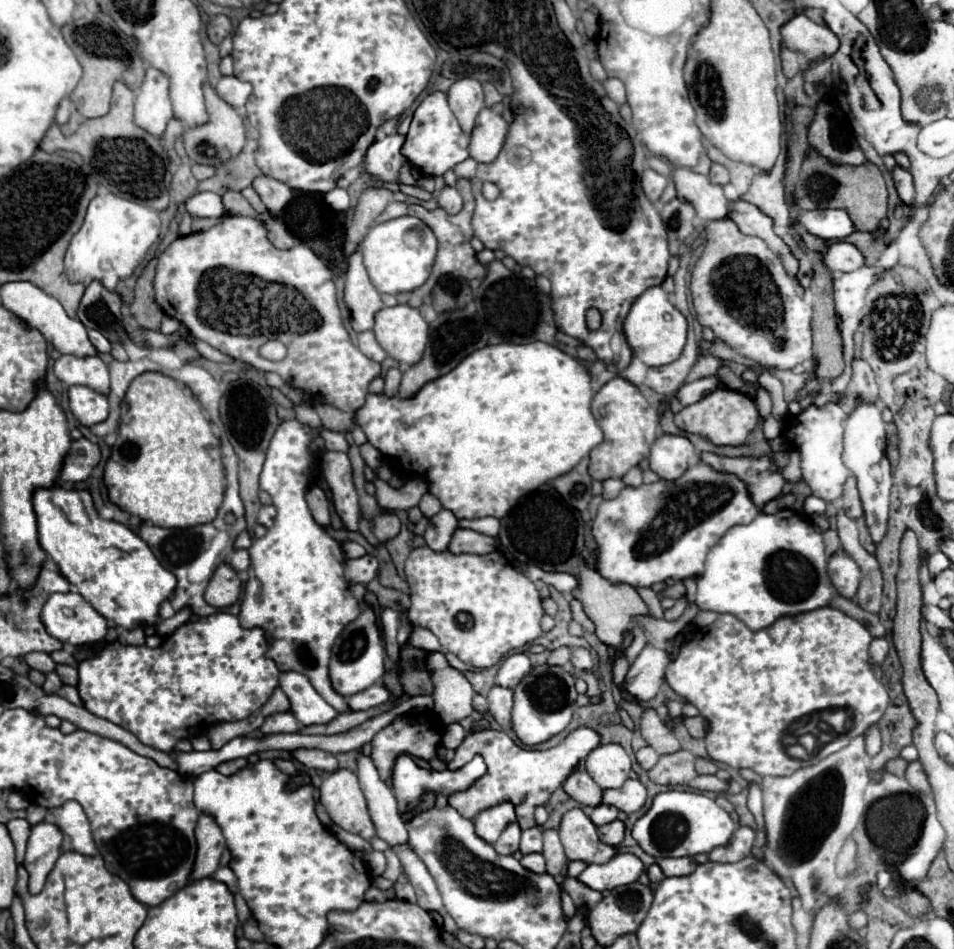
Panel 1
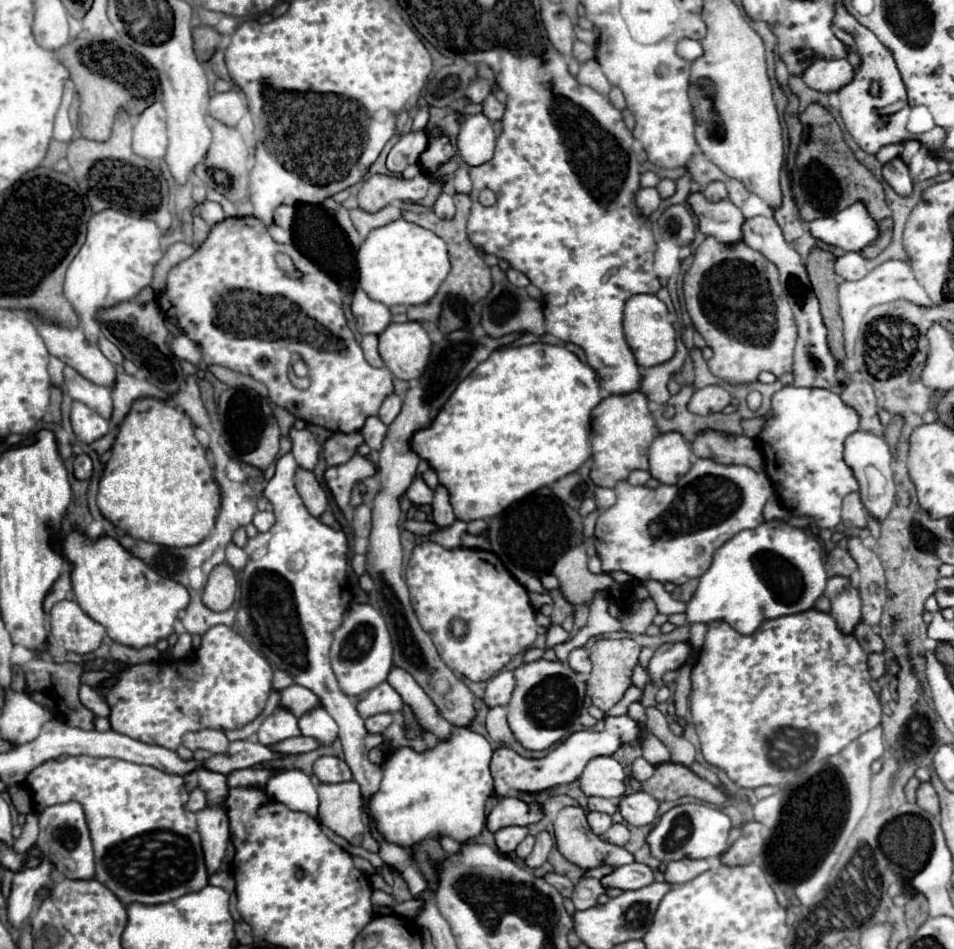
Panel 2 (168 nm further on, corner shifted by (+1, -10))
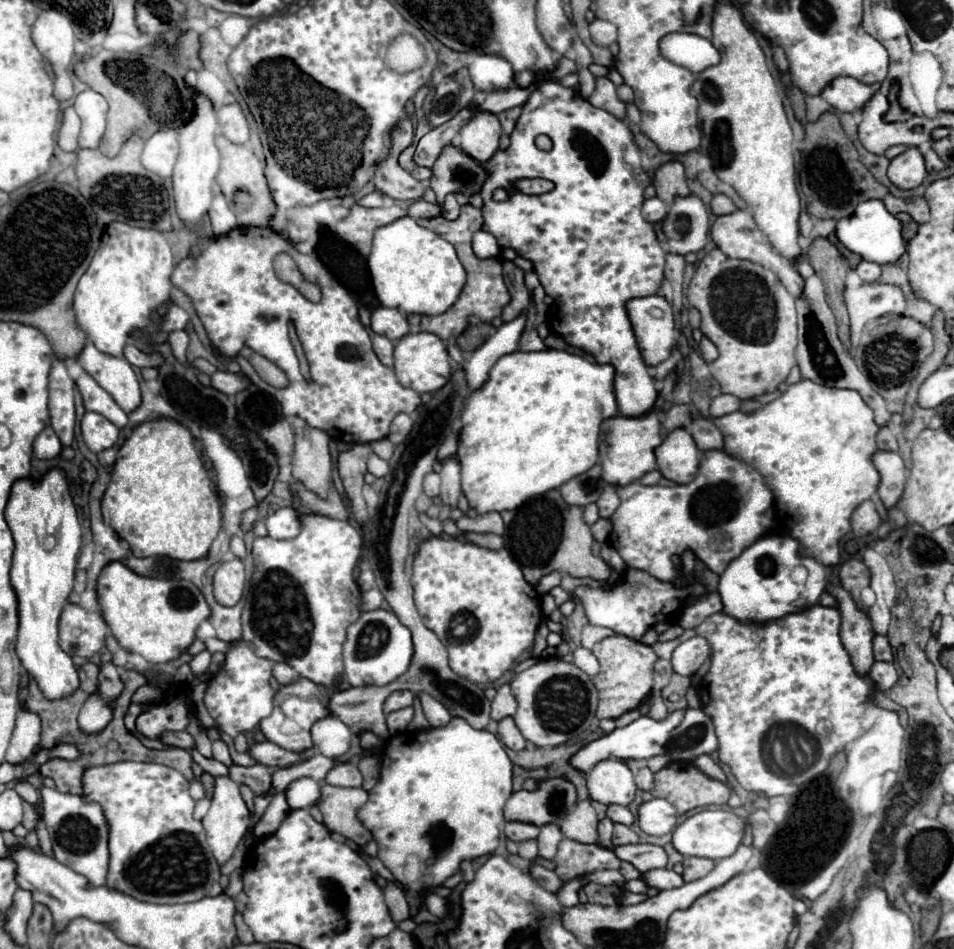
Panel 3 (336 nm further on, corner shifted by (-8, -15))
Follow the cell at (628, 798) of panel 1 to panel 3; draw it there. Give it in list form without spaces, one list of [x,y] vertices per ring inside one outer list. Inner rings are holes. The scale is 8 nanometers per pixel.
[[[652,798],[650,802],[640,804],[638,824],[646,834],[662,836],[676,828],[678,814],[676,808],[664,798]]]

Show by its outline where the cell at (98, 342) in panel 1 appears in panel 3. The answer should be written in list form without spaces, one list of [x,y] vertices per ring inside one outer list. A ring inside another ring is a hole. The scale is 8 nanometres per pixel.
[[[132,344],[126,346],[124,358],[132,366],[138,366],[138,368],[144,368],[144,366],[160,366],[162,364],[162,354],[160,352],[142,352],[142,350],[134,348]]]

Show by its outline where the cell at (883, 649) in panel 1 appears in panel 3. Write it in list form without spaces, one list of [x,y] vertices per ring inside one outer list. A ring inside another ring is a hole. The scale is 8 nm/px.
[[[874,662],[870,668],[870,680],[876,690],[886,692],[888,688],[892,688],[896,684],[898,672],[892,662]]]

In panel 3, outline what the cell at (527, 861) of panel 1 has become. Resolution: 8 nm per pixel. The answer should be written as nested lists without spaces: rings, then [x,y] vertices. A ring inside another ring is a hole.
[[[544,824],[540,828],[540,834],[538,834],[536,840],[538,840],[540,856],[552,860],[554,854],[556,854],[556,850],[558,850],[558,844],[562,840],[562,832],[560,832],[558,824]]]

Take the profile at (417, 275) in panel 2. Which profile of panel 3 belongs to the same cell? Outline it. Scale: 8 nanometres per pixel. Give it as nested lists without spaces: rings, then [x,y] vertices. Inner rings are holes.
[[[410,216],[394,220],[374,232],[368,268],[380,304],[396,308],[402,314],[442,314],[458,300],[466,282],[466,270],[454,246],[436,232],[418,226]]]

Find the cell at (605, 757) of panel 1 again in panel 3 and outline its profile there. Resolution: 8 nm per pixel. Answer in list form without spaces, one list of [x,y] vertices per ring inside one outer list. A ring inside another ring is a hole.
[[[618,758],[602,760],[588,774],[588,792],[592,800],[602,802],[606,806],[610,804],[626,806],[636,796],[634,776],[622,760]]]

